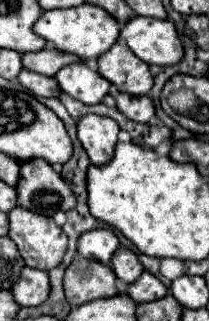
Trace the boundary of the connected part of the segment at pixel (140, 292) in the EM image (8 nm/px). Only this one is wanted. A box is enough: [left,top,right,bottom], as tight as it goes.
[127,272,167,304]

